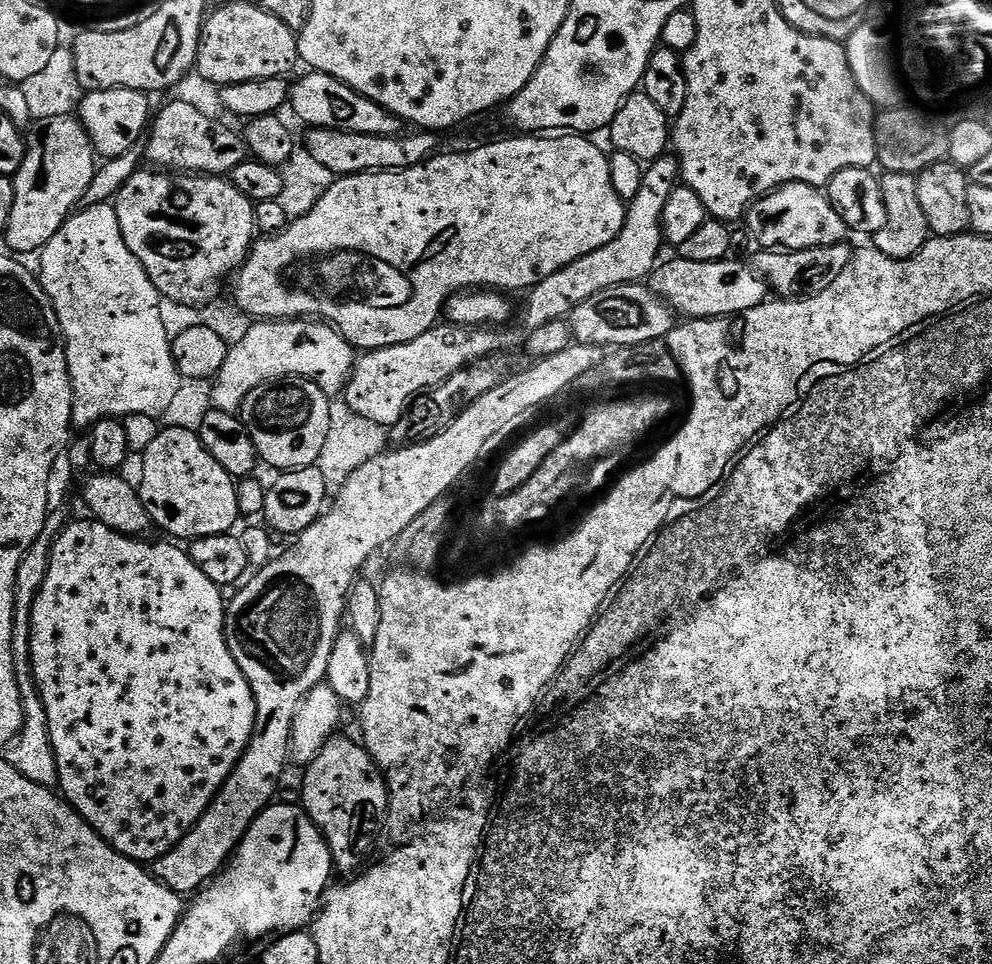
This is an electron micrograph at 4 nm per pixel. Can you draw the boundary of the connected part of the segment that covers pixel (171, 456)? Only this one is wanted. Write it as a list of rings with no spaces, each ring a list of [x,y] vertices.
[[[161,427],[158,438],[150,445],[150,450],[142,454],[144,465],[140,468],[140,484],[138,480],[138,491],[146,510],[150,514],[153,525],[164,532],[169,532],[177,541],[185,540],[191,542],[198,538],[210,538],[214,534],[223,532],[231,533],[236,520],[241,519],[238,510],[238,498],[236,497],[237,481],[202,446],[199,435],[188,428]]]

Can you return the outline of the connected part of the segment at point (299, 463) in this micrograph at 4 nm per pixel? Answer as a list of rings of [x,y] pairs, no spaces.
[[[299,378],[260,384],[242,402],[238,413],[248,428],[256,455],[275,470],[295,470],[319,465],[322,446],[330,430],[332,400],[314,382]]]

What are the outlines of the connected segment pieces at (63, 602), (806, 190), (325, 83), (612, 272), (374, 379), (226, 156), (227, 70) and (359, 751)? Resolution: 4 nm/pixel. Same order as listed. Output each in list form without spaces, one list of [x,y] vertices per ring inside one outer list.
[[[87,518],[88,520],[76,520],[65,523],[60,535],[56,537],[52,553],[50,554],[50,566],[46,570],[46,582],[42,582],[42,590],[38,594],[38,598],[32,607],[32,637],[30,638],[30,654],[32,655],[32,673],[36,679],[36,688],[40,692],[42,702],[46,706],[46,718],[50,726],[50,742],[52,749],[56,755],[58,762],[58,785],[59,791],[62,793],[63,799],[75,808],[77,814],[88,823],[88,825],[104,841],[113,848],[115,852],[121,852],[124,856],[129,856],[131,860],[137,862],[154,862],[162,854],[166,854],[175,846],[184,835],[189,832],[198,822],[198,818],[212,804],[220,787],[226,782],[226,778],[236,768],[236,764],[242,758],[242,754],[246,750],[246,746],[252,737],[252,731],[256,725],[256,703],[254,702],[254,694],[248,685],[248,679],[242,674],[242,670],[238,670],[238,662],[234,662],[234,654],[230,654],[230,646],[224,637],[224,614],[226,611],[226,596],[223,596],[221,585],[210,582],[210,578],[206,578],[206,574],[202,574],[202,570],[198,570],[198,566],[192,561],[191,555],[187,551],[184,552],[175,543],[172,544],[155,544],[149,538],[137,538],[135,536],[127,536],[118,530],[110,530],[110,526],[106,526],[102,522],[98,522],[95,518]]]
[[[784,184],[757,200],[748,210],[746,225],[764,250],[806,250],[818,246],[845,243],[849,235],[846,222],[838,218],[838,210],[830,206],[827,195],[809,184]]]
[[[309,71],[308,76],[301,78],[290,88],[290,109],[301,120],[312,128],[335,128],[338,132],[357,132],[375,136],[399,136],[402,132],[402,121],[391,116],[382,106],[370,98],[355,92],[338,78],[330,74]]]
[[[672,154],[660,156],[645,167],[642,190],[638,190],[633,200],[627,201],[624,225],[618,238],[614,238],[614,242],[606,242],[606,246],[586,254],[581,260],[570,262],[570,266],[550,274],[550,278],[542,278],[542,282],[538,282],[527,293],[524,324],[529,333],[546,326],[546,322],[551,320],[571,317],[579,304],[586,302],[586,298],[594,298],[594,294],[602,290],[649,279],[661,259],[660,247],[666,244],[662,214],[666,210],[666,198],[670,198],[673,188],[677,187],[679,175],[680,165]]]
[[[444,322],[405,344],[365,351],[344,386],[342,399],[354,414],[362,414],[362,418],[370,418],[370,422],[394,425],[404,419],[409,404],[417,396],[435,389],[454,373],[475,365],[475,360],[484,360],[491,352],[514,347],[520,340],[519,334],[504,331],[508,330],[461,328]]]
[[[172,100],[150,122],[147,163],[156,170],[171,170],[176,174],[227,177],[244,160],[249,159],[243,135],[227,128],[220,120],[207,116],[188,100]]]
[[[251,2],[244,4],[228,4],[220,8],[216,13],[209,15],[204,22],[204,29],[200,35],[200,45],[196,51],[195,71],[200,72],[204,80],[209,80],[215,86],[226,84],[241,84],[258,78],[274,78],[275,76],[287,77],[288,71],[298,64],[298,36],[290,30],[278,18],[272,14],[266,14],[264,10],[258,10]]]
[[[337,734],[326,742],[326,746],[314,758],[312,763],[307,765],[304,776],[304,800],[302,807],[308,813],[328,841],[328,848],[332,851],[332,859],[337,865],[344,868],[356,868],[367,856],[376,852],[376,843],[380,835],[385,835],[390,824],[390,797],[388,786],[381,769],[376,767],[372,761],[372,755],[363,743],[347,740],[343,734]]]

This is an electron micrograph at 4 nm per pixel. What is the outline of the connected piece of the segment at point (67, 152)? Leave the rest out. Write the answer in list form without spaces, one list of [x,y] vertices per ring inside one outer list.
[[[75,115],[50,118],[39,128],[36,141],[27,145],[22,166],[14,177],[14,210],[10,210],[10,226],[3,237],[13,253],[36,254],[46,247],[68,217],[79,209],[79,200],[98,169],[96,147],[84,123]]]

